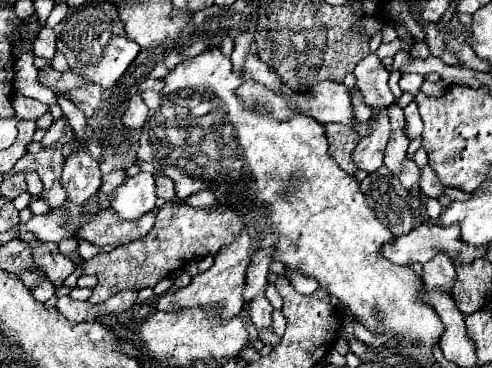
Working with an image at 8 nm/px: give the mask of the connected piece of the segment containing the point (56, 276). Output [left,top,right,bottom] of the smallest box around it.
[20,232,76,288]

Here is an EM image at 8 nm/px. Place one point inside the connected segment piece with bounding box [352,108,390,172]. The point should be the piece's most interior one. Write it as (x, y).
(368, 155)

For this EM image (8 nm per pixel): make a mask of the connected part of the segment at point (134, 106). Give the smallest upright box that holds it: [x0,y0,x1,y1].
[122,89,148,128]

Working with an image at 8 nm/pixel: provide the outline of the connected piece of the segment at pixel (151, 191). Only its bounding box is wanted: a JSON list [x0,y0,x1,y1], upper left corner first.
[110,172,156,220]

